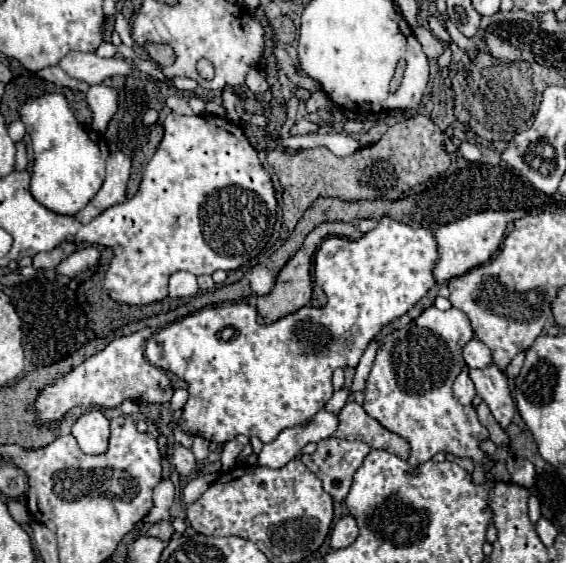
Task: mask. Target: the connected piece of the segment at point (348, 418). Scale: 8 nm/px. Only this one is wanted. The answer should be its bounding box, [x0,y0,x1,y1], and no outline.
[334,401,410,459]

